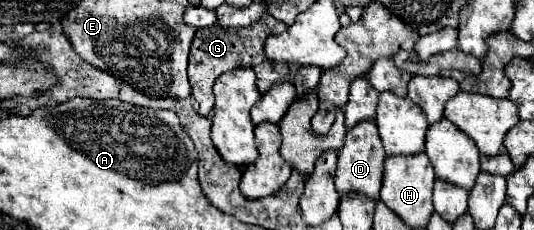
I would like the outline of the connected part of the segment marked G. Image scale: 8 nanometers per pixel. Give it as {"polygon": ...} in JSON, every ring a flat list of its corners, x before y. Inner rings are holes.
{"polygon":[[263,16,265,22,253,22,249,26,243,26,243,28,223,28,221,24,213,24,213,26,207,26,207,28,199,28,195,32,195,38,191,42,191,52,189,52,189,82,191,82,191,96,197,100,199,104,199,112,203,116,209,116,211,108,213,108,213,84,215,80,227,72,227,70,233,70,233,68,253,68,255,74,257,74,257,88,261,94,265,94,275,82,279,80,291,80,291,72,289,72,289,66,285,62,275,62,271,58,267,58,263,46,265,46,265,40,271,36,271,34,279,34,283,32,287,26,275,18,267,18]]}

